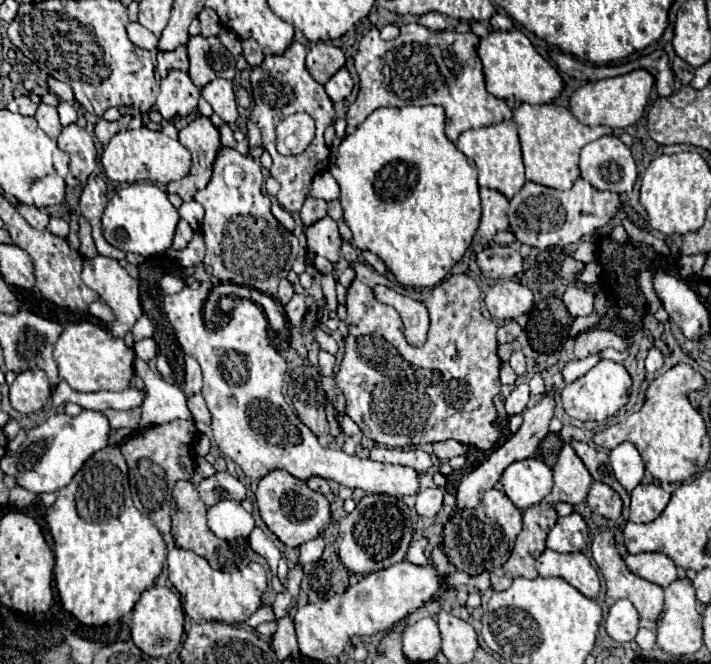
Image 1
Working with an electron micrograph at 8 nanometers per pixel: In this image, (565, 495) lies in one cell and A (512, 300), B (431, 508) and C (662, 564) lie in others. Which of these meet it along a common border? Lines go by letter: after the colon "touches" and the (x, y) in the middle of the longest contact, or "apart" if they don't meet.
A: apart
B: apart
C: apart

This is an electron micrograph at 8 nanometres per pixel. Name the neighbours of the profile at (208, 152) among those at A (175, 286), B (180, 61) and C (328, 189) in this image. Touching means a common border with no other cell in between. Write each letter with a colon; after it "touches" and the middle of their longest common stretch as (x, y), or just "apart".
A: apart
B: apart
C: apart

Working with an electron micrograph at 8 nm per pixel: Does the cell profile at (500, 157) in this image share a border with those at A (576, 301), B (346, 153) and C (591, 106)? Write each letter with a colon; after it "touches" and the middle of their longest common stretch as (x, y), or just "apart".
A: apart
B: touches (471, 159)
C: apart

